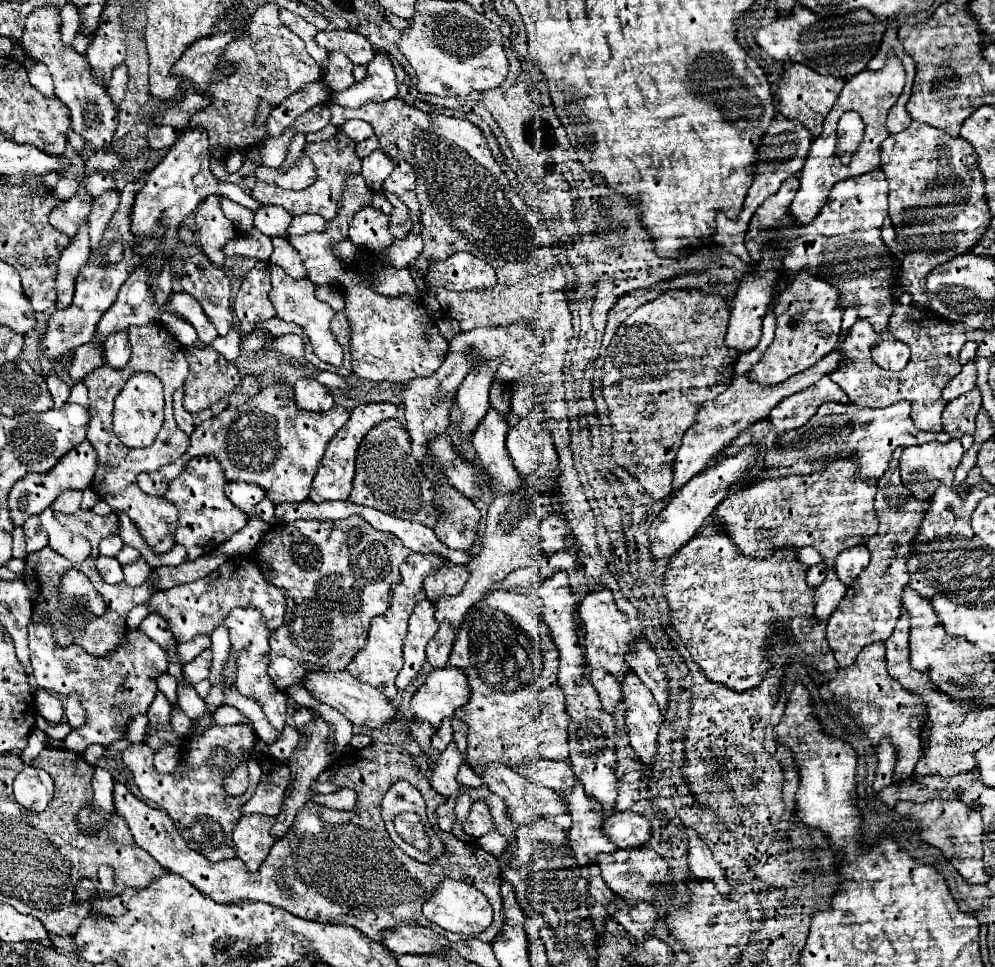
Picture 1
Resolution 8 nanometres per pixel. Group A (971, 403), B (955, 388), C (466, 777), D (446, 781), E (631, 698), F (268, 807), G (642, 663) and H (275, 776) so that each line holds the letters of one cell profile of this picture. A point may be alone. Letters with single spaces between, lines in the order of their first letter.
A
B
C
D
E
F H
G

